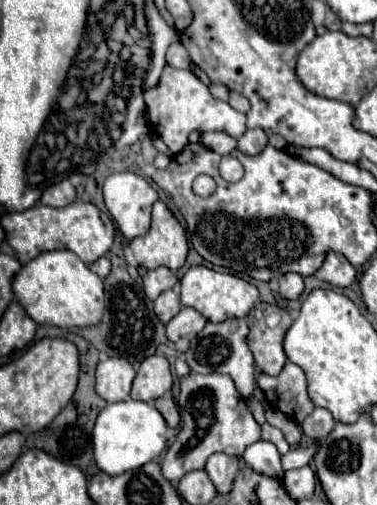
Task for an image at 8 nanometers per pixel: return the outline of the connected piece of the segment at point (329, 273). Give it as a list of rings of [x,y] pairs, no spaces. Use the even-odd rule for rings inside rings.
[[[329,252],[325,258],[325,264],[315,274],[315,278],[325,280],[337,288],[349,288],[355,282],[355,274],[357,274],[355,268],[341,254]]]

